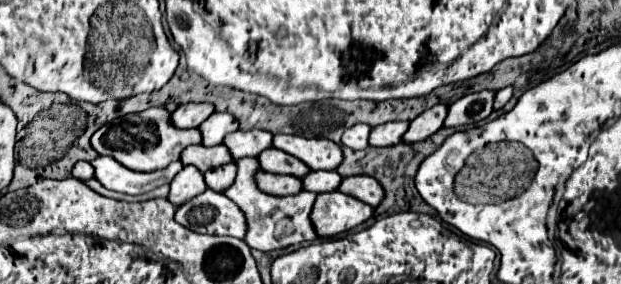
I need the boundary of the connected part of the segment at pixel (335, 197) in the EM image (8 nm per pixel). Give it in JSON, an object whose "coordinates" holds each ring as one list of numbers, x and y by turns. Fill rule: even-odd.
{"coordinates":[[329,191,315,199,311,211,311,223,315,223,315,233,321,239,341,235,361,225,373,215,373,209,363,201,343,195,341,191]]}

